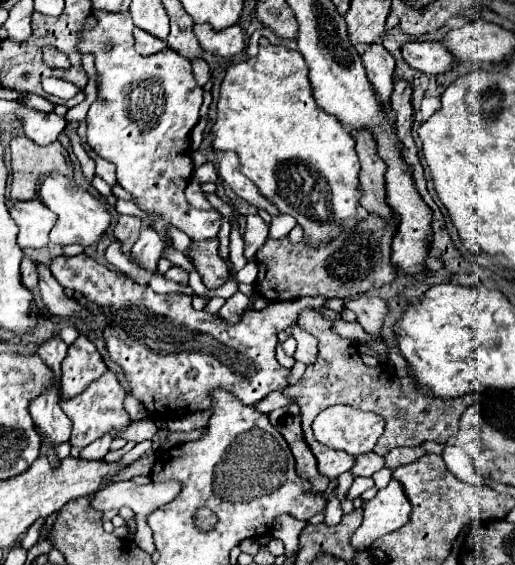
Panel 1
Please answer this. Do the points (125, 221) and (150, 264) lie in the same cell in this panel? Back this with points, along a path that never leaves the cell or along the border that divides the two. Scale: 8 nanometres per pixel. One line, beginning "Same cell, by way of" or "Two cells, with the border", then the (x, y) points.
Two cells, with the border (138, 265), (139, 263), (132, 254), (132, 246), (137, 242), (137, 237), (139, 237), (139, 233), (141, 227), (143, 226), (143, 223)

